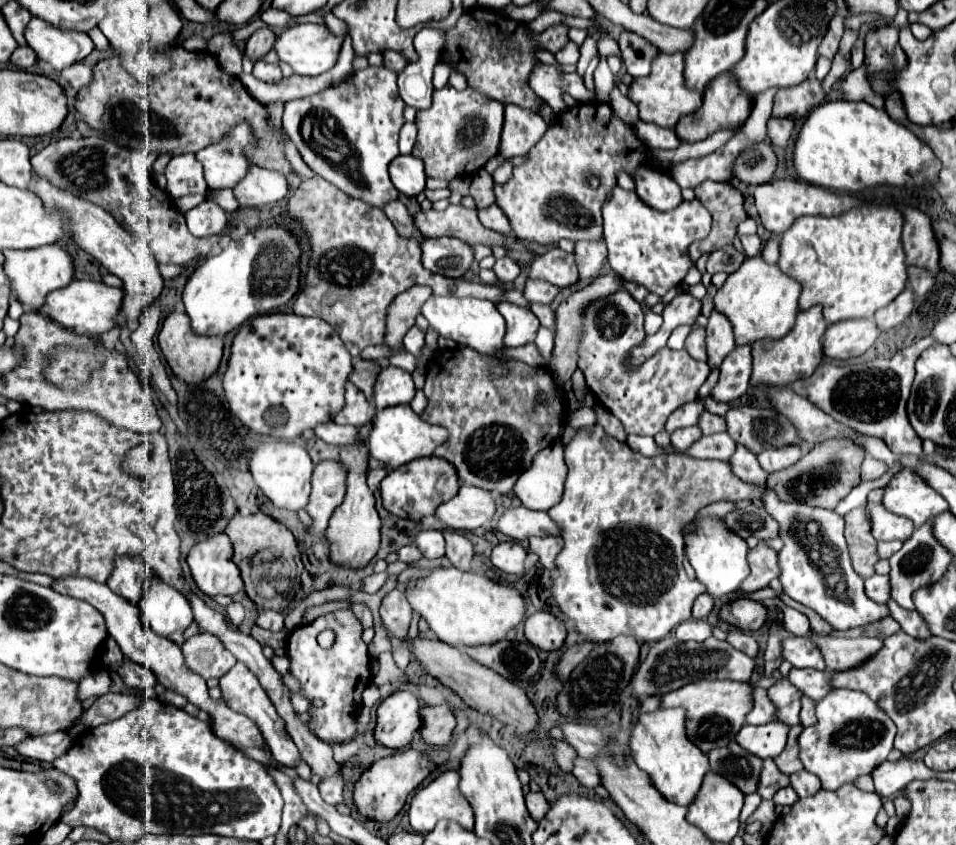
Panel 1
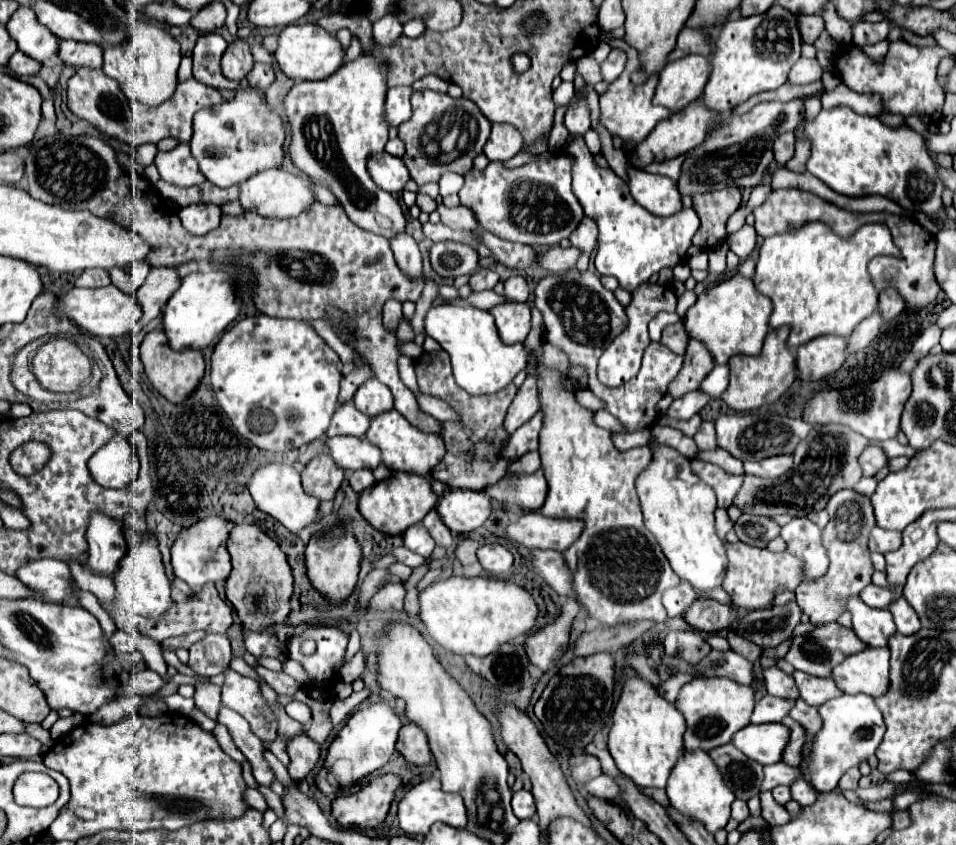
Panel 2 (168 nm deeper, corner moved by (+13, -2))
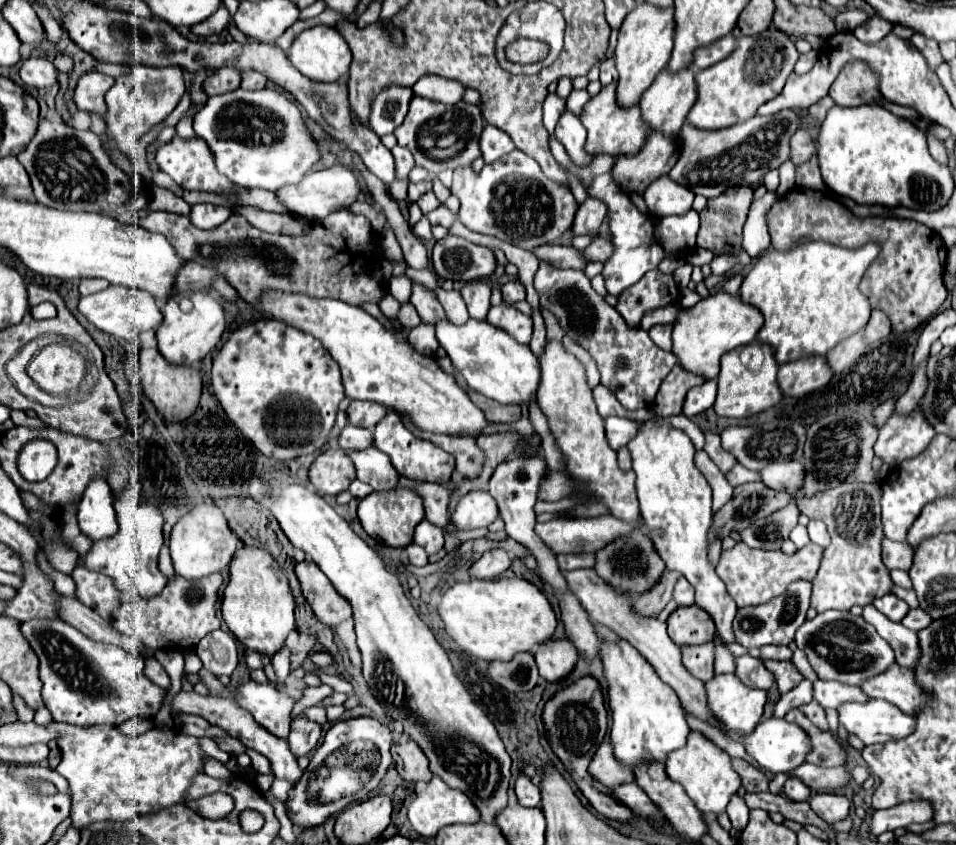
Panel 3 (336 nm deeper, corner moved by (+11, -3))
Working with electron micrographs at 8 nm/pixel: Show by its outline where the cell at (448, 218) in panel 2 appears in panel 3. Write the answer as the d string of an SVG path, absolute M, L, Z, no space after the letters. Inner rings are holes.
M440 204L436 210L428 212L428 214L426 214L426 218L430 220L430 224L432 224L432 226L440 224L440 226L444 226L444 228L450 228L450 224L456 220L456 214L452 214L446 206L442 206L442 204Z

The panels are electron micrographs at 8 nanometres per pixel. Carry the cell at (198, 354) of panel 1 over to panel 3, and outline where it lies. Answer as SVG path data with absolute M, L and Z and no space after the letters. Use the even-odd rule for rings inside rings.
M156 348L140 350L138 360L140 360L138 374L142 380L142 392L154 404L158 414L166 422L184 422L186 418L190 418L190 414L194 414L194 410L198 408L200 394L202 394L200 372L192 366L174 366L166 362Z

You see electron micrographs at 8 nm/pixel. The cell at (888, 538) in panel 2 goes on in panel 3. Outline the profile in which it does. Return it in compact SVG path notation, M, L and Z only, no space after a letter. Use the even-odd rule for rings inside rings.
M884 540L882 542L882 562L886 564L888 570L910 570L914 558L914 548L908 542L892 542Z

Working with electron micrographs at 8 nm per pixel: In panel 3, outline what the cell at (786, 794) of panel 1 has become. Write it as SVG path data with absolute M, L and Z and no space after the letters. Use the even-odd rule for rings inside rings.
M788 778L786 784L784 784L784 790L786 790L786 794L788 794L792 800L796 800L796 802L808 800L810 794L812 794L812 790L806 788L806 784L804 784L800 778Z

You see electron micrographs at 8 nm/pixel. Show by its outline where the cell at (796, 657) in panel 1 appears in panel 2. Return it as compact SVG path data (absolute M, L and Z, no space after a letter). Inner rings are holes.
M830 623L830 625L820 625L816 627L810 635L806 637L796 637L792 641L792 647L790 651L786 653L786 661L794 665L794 669L798 671L804 671L808 675L814 675L814 677L830 677L830 671L832 667L836 667L838 663L842 663L844 657L852 655L852 653L858 653L860 649L866 649L868 645L862 643L856 633L852 629L846 629L846 627L840 627L838 623Z

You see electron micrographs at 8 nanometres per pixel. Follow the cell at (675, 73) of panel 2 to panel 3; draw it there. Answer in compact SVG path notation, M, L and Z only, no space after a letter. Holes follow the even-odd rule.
M684 68L676 74L662 70L656 78L656 82L652 82L652 86L642 94L640 98L640 112L642 112L642 120L650 126L650 130L662 132L664 136L676 136L690 112L690 108L696 102L696 82L694 82L694 70L692 68Z

